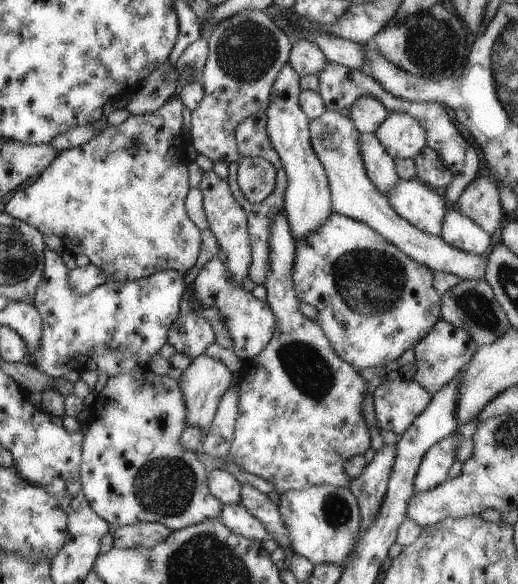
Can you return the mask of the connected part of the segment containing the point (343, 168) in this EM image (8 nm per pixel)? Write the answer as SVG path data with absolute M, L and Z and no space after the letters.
M325 110L318 118L308 121L308 132L310 132L312 152L314 152L314 156L317 156L324 174L326 174L332 213L338 213L367 224L386 242L394 244L402 254L406 254L418 264L430 268L432 272L440 270L450 272L462 280L484 278L487 258L462 252L448 246L439 236L420 232L406 220L400 218L393 208L390 208L383 193L378 191L366 176L366 168L364 168L360 152L358 152L360 133L354 128L354 124L348 116L340 111Z

